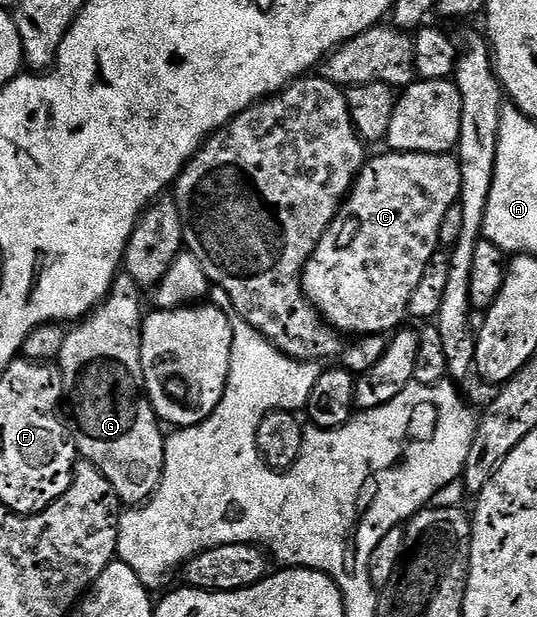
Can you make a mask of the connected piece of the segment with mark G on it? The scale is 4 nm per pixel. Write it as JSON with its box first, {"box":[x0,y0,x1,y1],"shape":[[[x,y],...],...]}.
{"box":[57,271,165,507],"shape":[[[126,271],[120,272],[106,299],[68,332],[57,362],[59,374],[63,376],[65,413],[78,456],[99,468],[101,475],[113,483],[113,491],[117,491],[120,502],[127,507],[142,505],[159,490],[165,463],[165,433],[159,430],[161,422],[153,411],[141,367],[143,296],[145,293],[140,285]]]}

